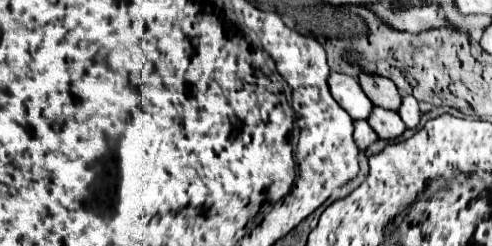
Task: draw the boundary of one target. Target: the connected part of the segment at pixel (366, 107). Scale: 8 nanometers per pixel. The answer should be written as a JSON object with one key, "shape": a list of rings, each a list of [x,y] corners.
{"shape":[[[332,73],[330,75],[330,93],[336,99],[338,105],[342,105],[342,109],[352,117],[352,119],[368,119],[368,115],[372,113],[372,103],[366,97],[366,93],[362,91],[360,83],[354,77],[348,75],[338,75]]]}

